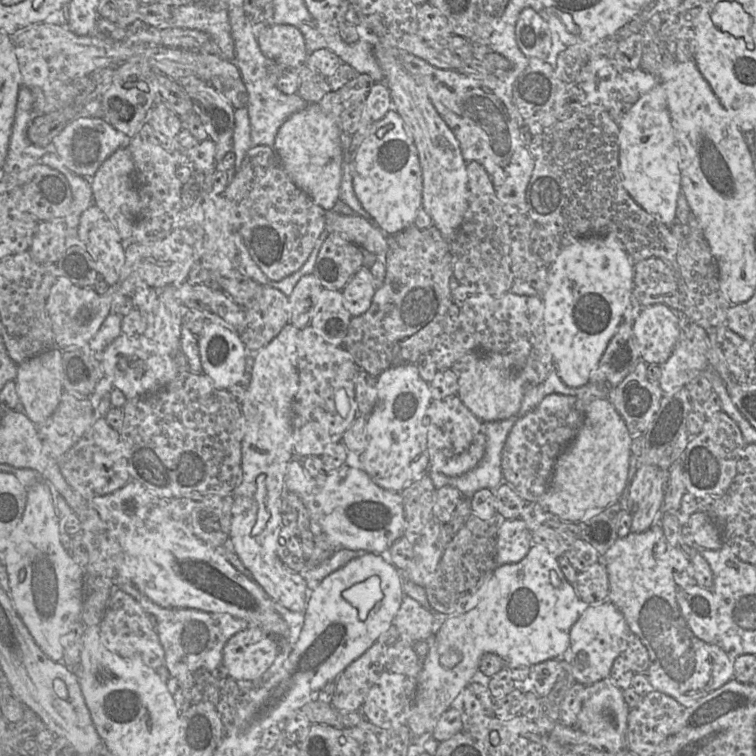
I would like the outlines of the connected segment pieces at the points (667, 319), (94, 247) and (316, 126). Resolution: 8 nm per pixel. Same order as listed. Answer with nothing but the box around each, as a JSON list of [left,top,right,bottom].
[[633,304,682,364],[79,204,125,286],[273,103,343,211]]

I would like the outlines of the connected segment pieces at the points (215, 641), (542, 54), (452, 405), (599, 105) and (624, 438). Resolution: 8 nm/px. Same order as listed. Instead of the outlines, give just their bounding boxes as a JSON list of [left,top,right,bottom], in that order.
[[118,584,250,678],[515,8,552,61],[423,395,486,476],[526,57,689,274],[543,398,632,522]]

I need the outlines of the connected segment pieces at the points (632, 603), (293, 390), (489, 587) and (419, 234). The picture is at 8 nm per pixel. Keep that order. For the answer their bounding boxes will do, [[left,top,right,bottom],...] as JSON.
[[600,521,734,708],[229,323,307,613],[427,544,585,694],[343,225,453,377]]

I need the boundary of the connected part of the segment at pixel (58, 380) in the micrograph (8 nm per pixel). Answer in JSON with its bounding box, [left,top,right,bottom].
[16,348,63,424]

